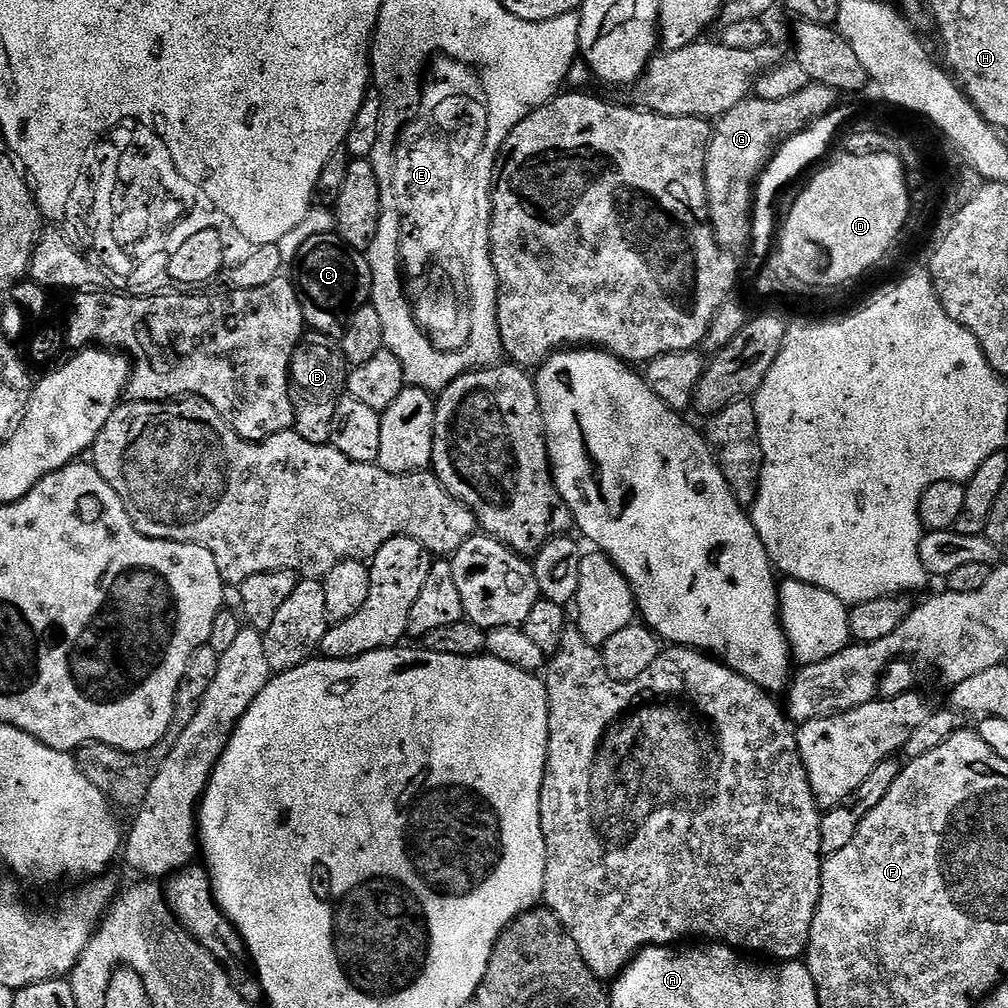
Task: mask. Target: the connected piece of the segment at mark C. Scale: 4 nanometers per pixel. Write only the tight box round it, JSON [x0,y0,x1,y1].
[294,230,372,338]

